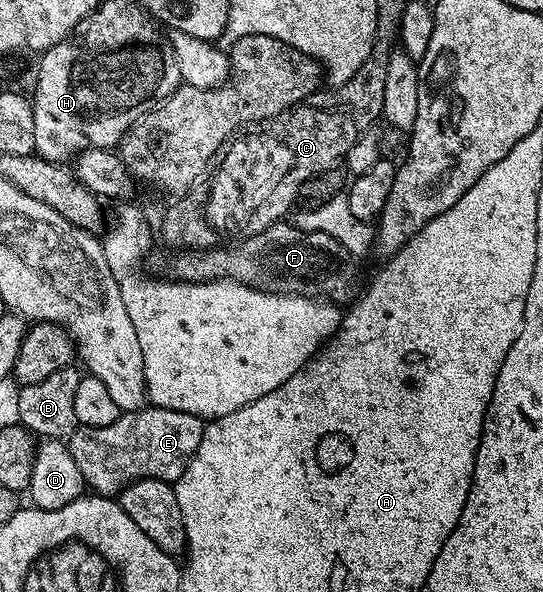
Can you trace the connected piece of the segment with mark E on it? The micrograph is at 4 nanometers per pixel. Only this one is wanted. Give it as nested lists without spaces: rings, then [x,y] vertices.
[[[143,406],[137,412],[123,412],[120,419],[112,422],[112,426],[79,427],[69,437],[68,447],[72,458],[76,458],[76,466],[80,466],[80,474],[84,474],[87,489],[93,490],[99,496],[114,498],[134,480],[156,478],[176,482],[180,474],[184,474],[188,462],[200,446],[203,427],[202,416],[193,416],[180,410]]]

